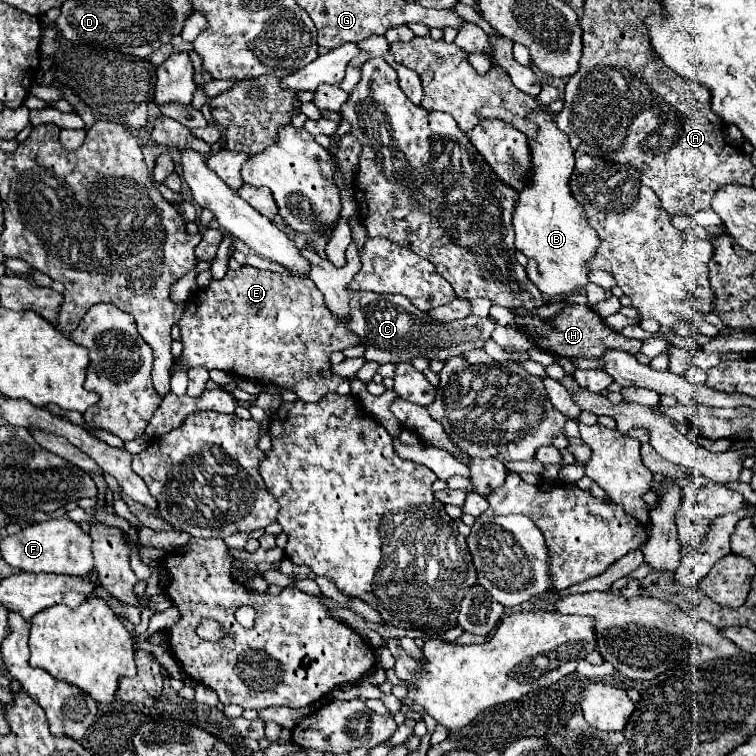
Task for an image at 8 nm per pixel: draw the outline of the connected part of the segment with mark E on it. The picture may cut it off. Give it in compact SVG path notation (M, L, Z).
M242 265L240 271L228 269L224 279L212 281L206 289L198 289L186 301L186 313L180 319L178 327L182 331L184 351L178 359L174 359L170 373L174 373L180 365L186 369L218 369L252 381L262 381L266 385L294 389L294 393L306 403L320 401L328 393L350 393L348 379L336 377L328 371L330 355L334 351L344 351L346 347L360 345L360 337L350 333L350 329L344 329L344 321L336 321L336 315L326 309L322 293L308 277L284 277L280 273L260 271L248 265Z

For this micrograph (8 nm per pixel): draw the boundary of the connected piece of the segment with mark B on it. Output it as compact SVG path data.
M536 111L530 115L530 119L540 125L538 137L530 141L532 149L532 183L520 191L518 203L514 209L512 225L516 233L516 249L520 249L528 257L526 273L530 281L540 289L546 297L562 297L576 289L582 289L588 285L588 259L592 259L600 247L598 233L584 221L584 209L582 205L572 197L572 191L568 187L572 169L574 169L574 151L568 145L568 137L556 127L556 123L550 121L550 117L542 111Z

